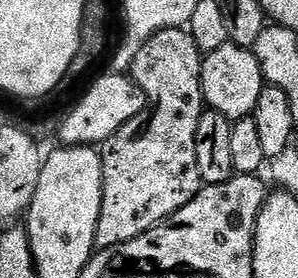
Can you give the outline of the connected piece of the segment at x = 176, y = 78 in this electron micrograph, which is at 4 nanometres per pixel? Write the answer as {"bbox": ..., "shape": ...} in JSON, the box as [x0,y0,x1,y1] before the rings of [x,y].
{"bbox":[96,28,206,250],"shape":[[[184,28],[150,36],[134,56],[130,77],[142,88],[148,105],[99,147],[102,212],[98,216],[96,250],[109,250],[142,236],[198,196],[202,183],[196,137],[198,120],[206,109],[200,87],[201,61],[194,36]]]}

